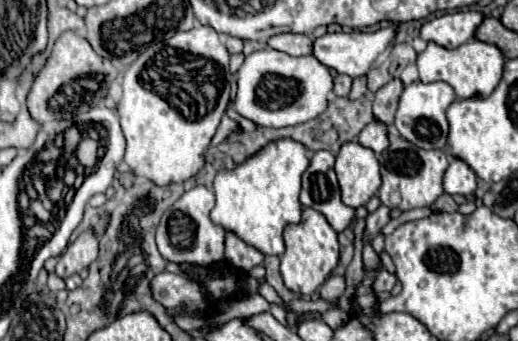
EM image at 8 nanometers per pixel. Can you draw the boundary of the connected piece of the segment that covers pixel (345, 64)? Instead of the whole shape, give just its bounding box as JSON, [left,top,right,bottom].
[314,24,396,78]

